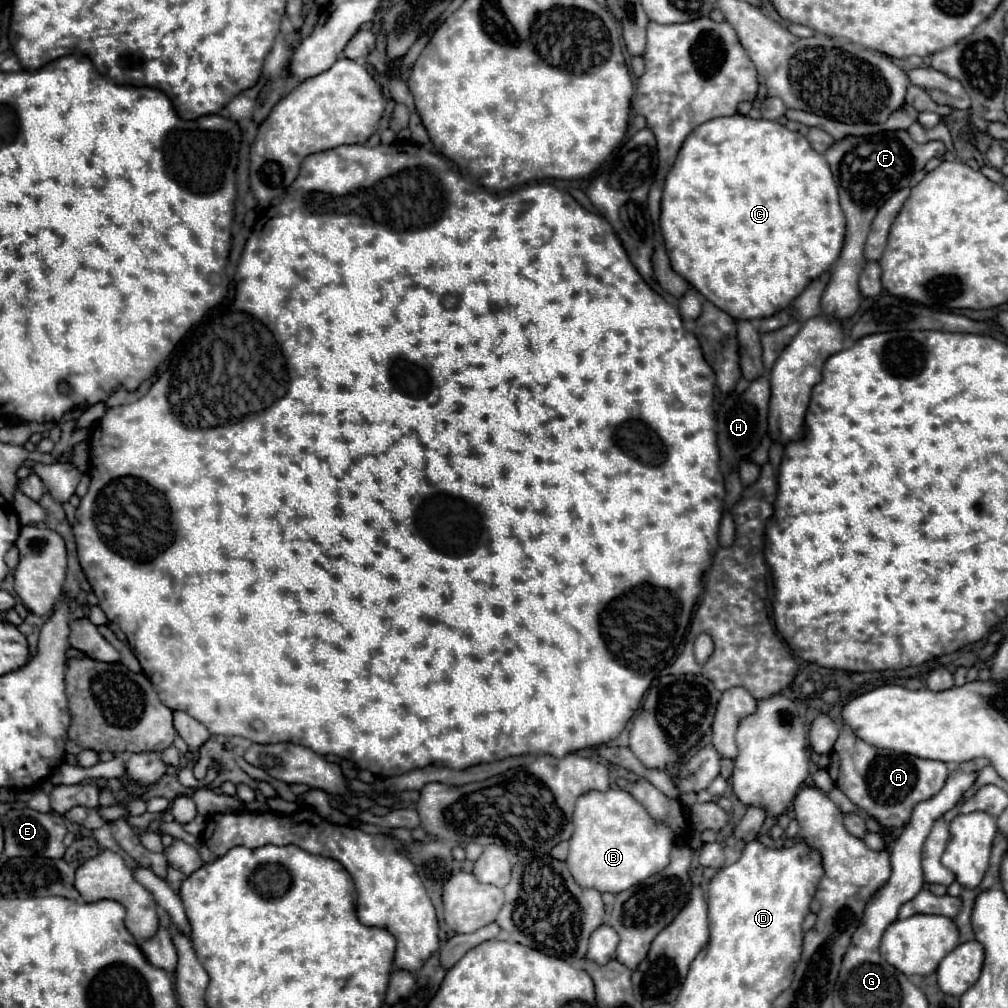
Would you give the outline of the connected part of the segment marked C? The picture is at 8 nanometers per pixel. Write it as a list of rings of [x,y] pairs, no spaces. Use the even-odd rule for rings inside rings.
[[[734,114],[728,118],[714,118],[698,126],[682,144],[674,166],[670,168],[664,192],[662,192],[662,216],[660,216],[660,230],[666,242],[666,250],[672,262],[672,268],[688,280],[706,300],[716,304],[720,310],[730,314],[736,320],[754,320],[754,318],[768,318],[792,304],[792,300],[822,272],[826,272],[838,258],[842,244],[844,244],[844,228],[846,218],[842,214],[840,202],[838,202],[838,188],[834,182],[834,176],[830,172],[830,166],[822,154],[818,154],[810,142],[798,134],[790,132],[786,126],[772,122],[772,120],[754,120],[747,115]]]

